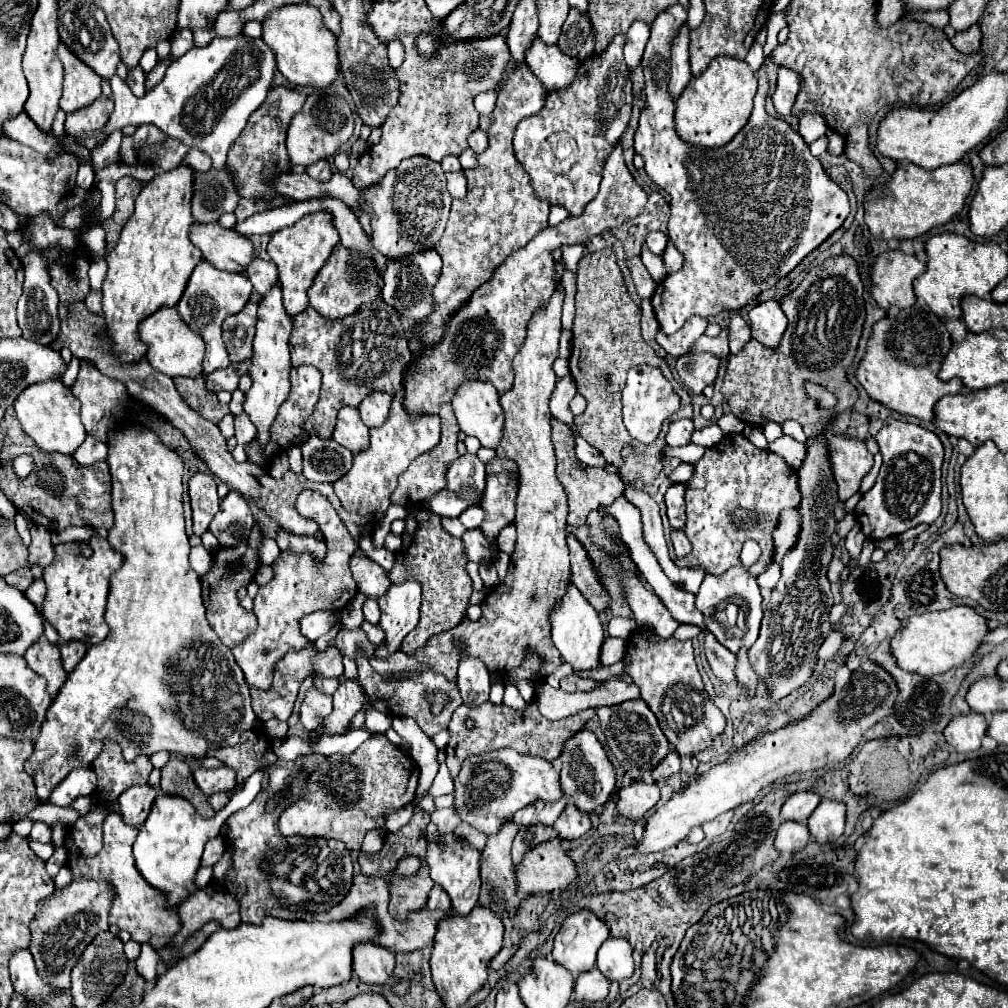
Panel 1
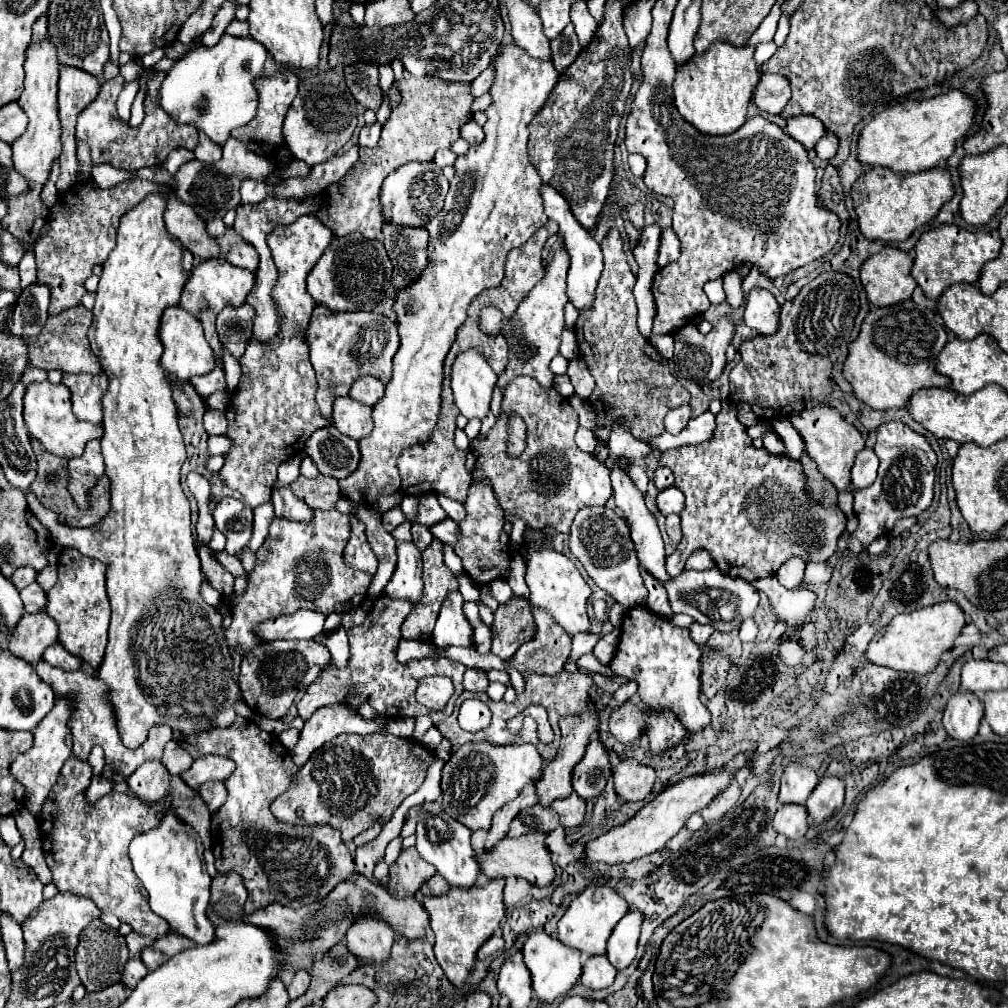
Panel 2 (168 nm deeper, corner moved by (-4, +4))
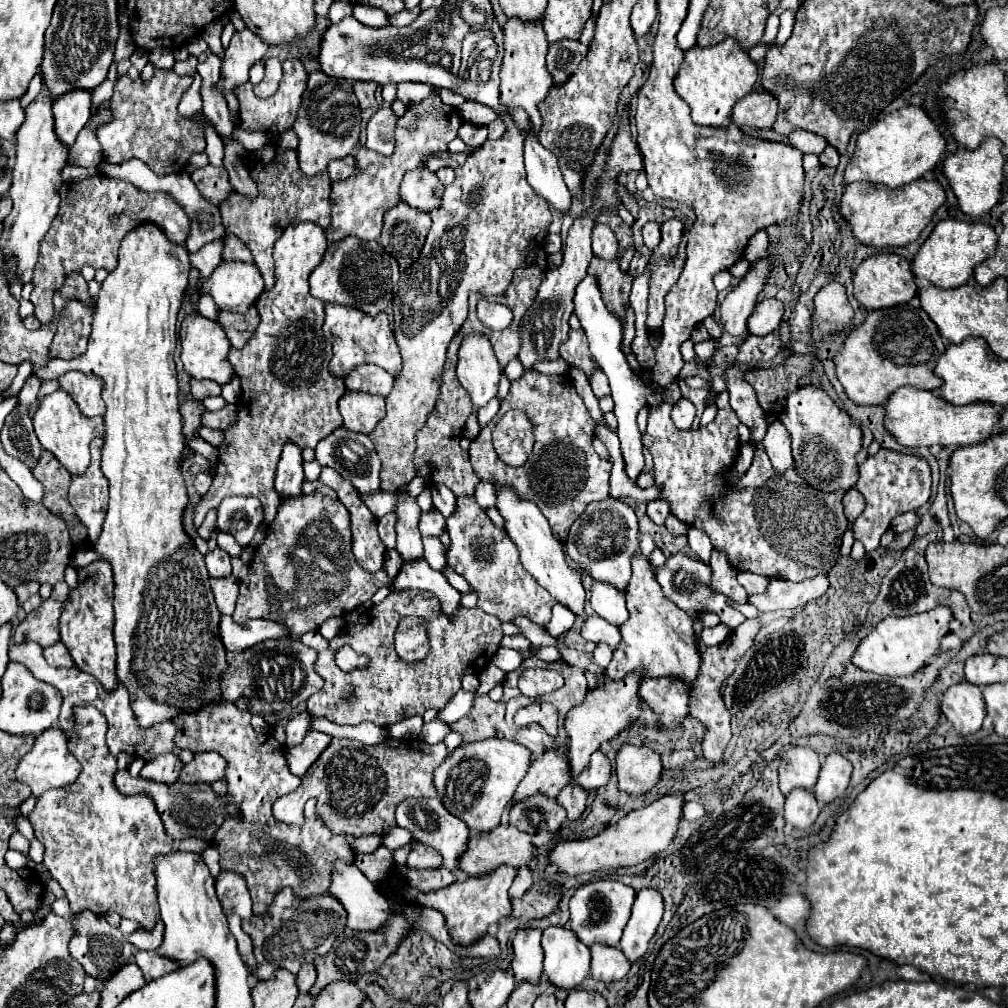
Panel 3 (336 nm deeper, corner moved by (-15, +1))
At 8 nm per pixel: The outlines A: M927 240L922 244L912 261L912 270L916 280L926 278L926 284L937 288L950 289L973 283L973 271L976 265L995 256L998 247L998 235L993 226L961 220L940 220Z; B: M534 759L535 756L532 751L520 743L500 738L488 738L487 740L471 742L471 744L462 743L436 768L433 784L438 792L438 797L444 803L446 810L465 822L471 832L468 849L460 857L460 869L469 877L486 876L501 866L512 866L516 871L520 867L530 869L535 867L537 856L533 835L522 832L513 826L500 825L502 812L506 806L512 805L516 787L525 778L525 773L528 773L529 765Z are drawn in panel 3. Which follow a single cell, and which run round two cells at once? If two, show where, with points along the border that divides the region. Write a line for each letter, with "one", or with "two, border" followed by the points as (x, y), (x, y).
A: one
B: two, border (499, 826), (494, 827), (490, 831), (471, 833)

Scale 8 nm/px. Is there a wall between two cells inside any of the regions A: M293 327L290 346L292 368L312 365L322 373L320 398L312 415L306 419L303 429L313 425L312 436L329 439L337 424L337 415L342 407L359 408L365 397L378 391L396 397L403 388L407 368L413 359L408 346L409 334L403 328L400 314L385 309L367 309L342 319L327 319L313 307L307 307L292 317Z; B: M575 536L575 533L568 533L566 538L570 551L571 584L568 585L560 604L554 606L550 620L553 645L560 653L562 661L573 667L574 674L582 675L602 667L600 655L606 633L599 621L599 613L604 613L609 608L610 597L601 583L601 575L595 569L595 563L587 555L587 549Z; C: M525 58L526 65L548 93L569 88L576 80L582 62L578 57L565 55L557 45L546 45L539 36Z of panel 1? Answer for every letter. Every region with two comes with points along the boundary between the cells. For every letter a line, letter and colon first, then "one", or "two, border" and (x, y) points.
A: one
B: two, border (571, 584), (584, 598), (598, 613)
C: one

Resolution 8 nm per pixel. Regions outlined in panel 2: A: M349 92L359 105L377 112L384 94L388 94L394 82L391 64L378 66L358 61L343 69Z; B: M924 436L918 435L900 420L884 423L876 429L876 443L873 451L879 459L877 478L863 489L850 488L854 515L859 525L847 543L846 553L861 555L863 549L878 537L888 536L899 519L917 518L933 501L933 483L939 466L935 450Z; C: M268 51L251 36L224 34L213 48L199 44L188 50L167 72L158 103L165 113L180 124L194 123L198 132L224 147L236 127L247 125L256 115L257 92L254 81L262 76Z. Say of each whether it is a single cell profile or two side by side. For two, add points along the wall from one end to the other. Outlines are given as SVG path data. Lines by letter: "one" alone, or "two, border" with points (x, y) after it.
A: two, border (378, 66), (377, 83), (384, 93)
B: one
C: one

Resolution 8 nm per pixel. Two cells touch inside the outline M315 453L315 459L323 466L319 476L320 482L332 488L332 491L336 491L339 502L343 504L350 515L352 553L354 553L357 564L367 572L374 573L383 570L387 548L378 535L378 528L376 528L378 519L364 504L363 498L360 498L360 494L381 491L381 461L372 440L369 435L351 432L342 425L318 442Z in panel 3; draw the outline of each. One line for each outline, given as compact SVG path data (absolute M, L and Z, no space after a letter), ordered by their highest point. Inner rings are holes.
M342 425L335 428L332 434L318 442L315 449L316 460L323 467L334 468L344 479L352 482L360 494L375 493L381 491L380 471L381 461L374 449L374 444L369 435L351 432Z
M322 467L319 480L323 485L332 488L332 491L336 491L339 502L348 510L351 518L352 553L354 553L357 564L367 572L374 573L383 570L387 548L380 539L380 535L378 535L378 528L376 528L378 526L378 519L368 509L368 506L364 504L363 498L360 498L360 492L356 490L352 482L344 479L338 472L335 472L334 468Z

